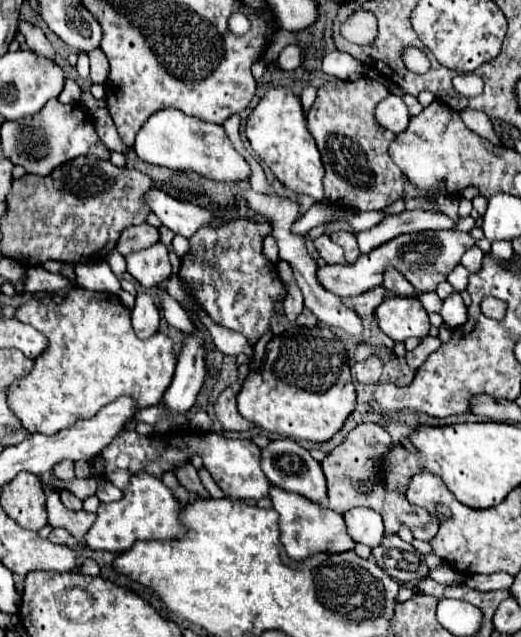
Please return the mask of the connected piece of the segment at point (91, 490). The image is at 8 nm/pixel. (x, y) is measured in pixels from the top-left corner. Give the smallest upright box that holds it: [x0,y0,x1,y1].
[51,478,97,500]

